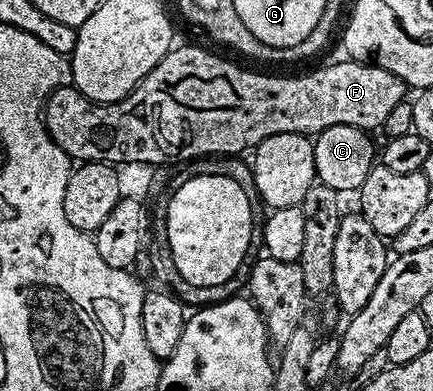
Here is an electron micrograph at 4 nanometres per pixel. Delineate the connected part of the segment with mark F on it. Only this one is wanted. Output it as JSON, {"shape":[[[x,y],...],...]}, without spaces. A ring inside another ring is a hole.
{"shape":[[[181,46],[170,50],[127,97],[118,102],[92,102],[77,87],[60,86],[45,102],[43,117],[49,138],[63,148],[70,159],[82,162],[142,162],[161,168],[164,162],[184,162],[206,156],[241,156],[276,134],[316,136],[335,124],[347,124],[366,132],[384,127],[395,104],[406,101],[405,81],[381,66],[344,60],[321,66],[298,78],[280,78],[244,70],[201,46]]]}

